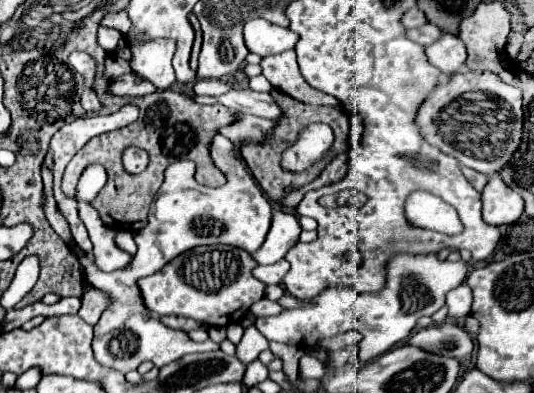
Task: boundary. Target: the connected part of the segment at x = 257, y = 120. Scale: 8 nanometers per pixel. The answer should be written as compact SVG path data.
M236 114L236 122L232 126L224 126L224 130L218 130L224 134L232 144L240 146L244 140L254 140L262 142L264 136L276 126L274 120L264 120L260 116L246 116L246 114Z

